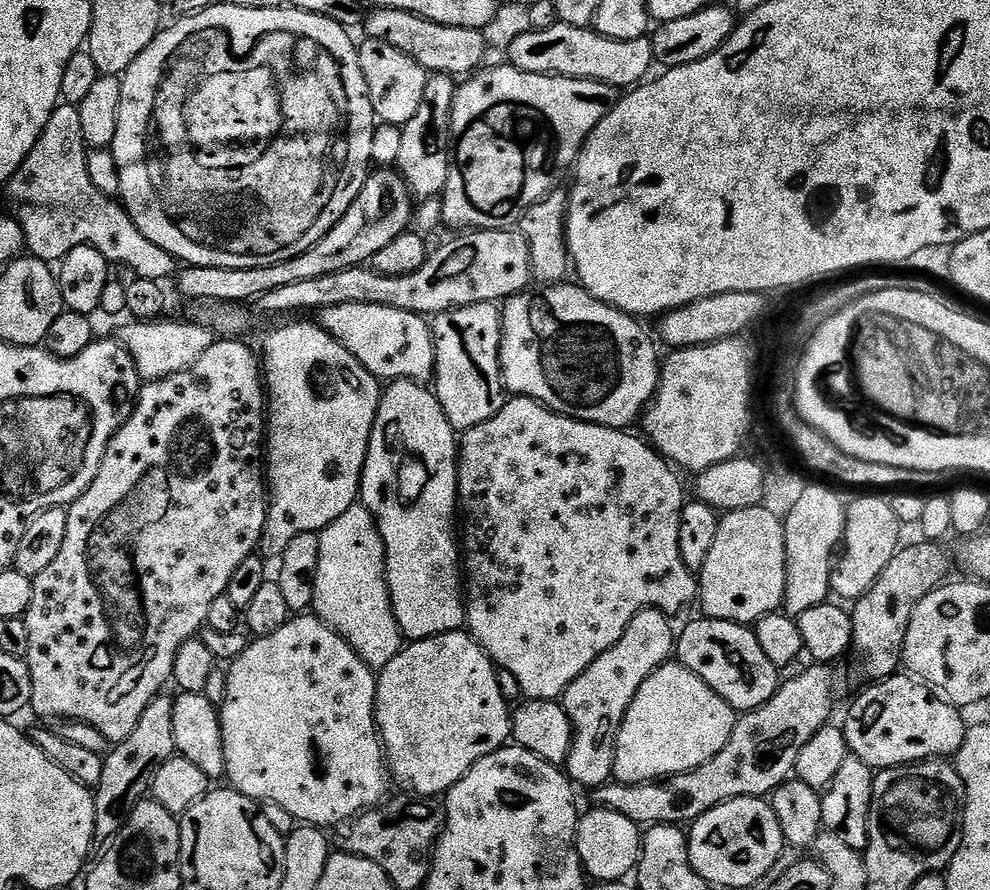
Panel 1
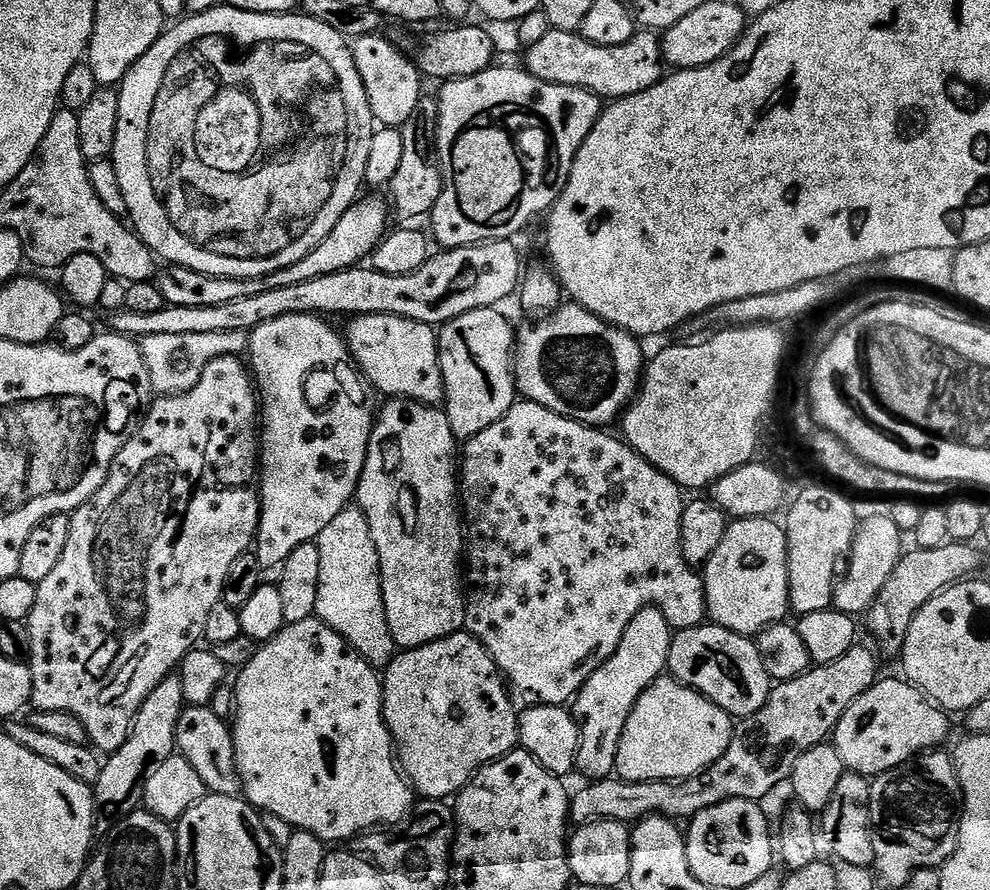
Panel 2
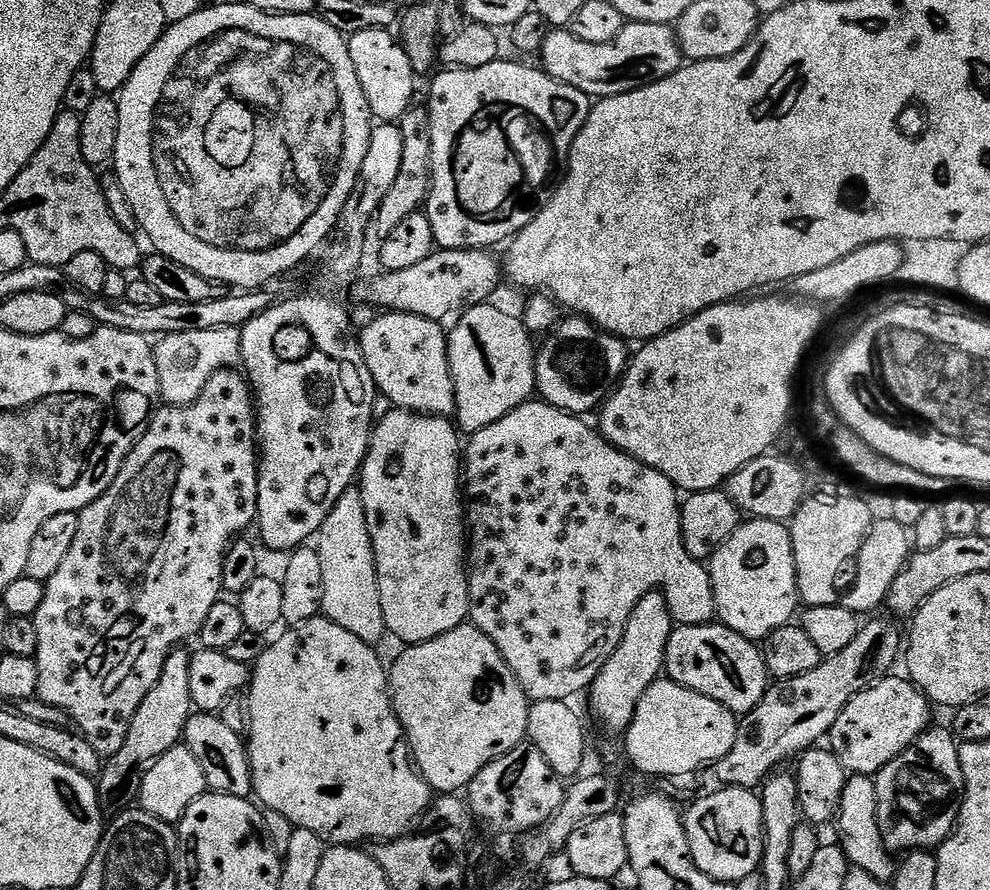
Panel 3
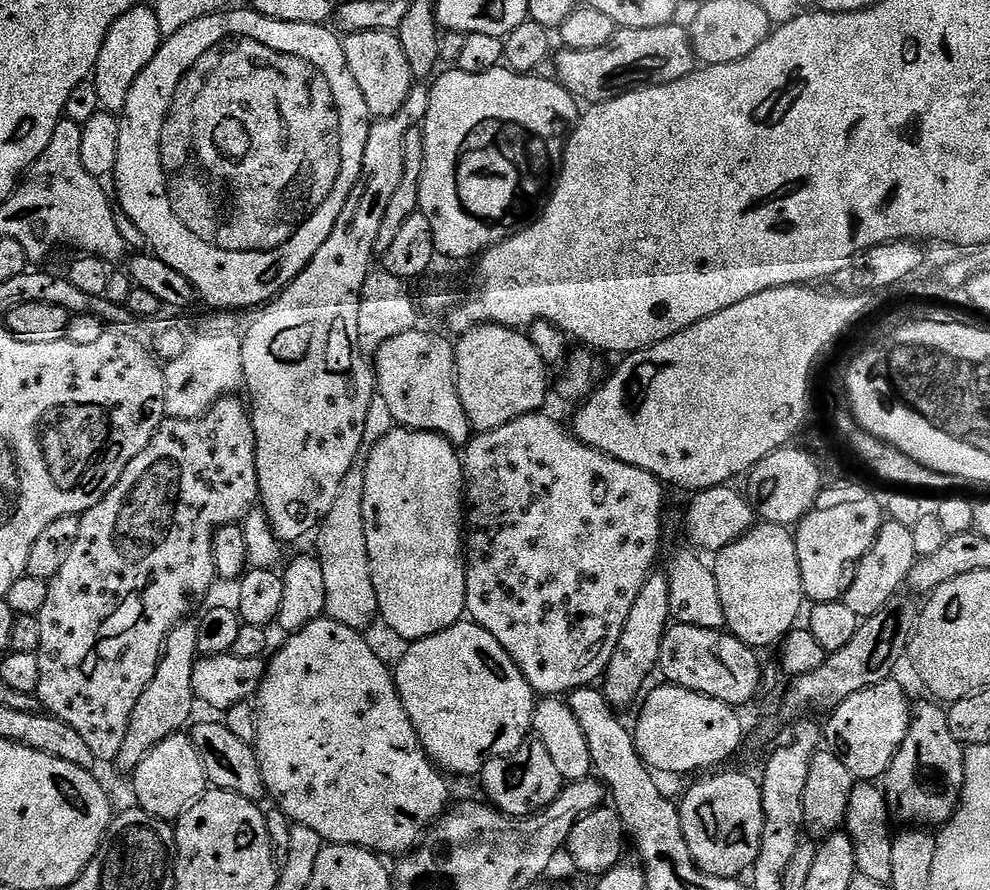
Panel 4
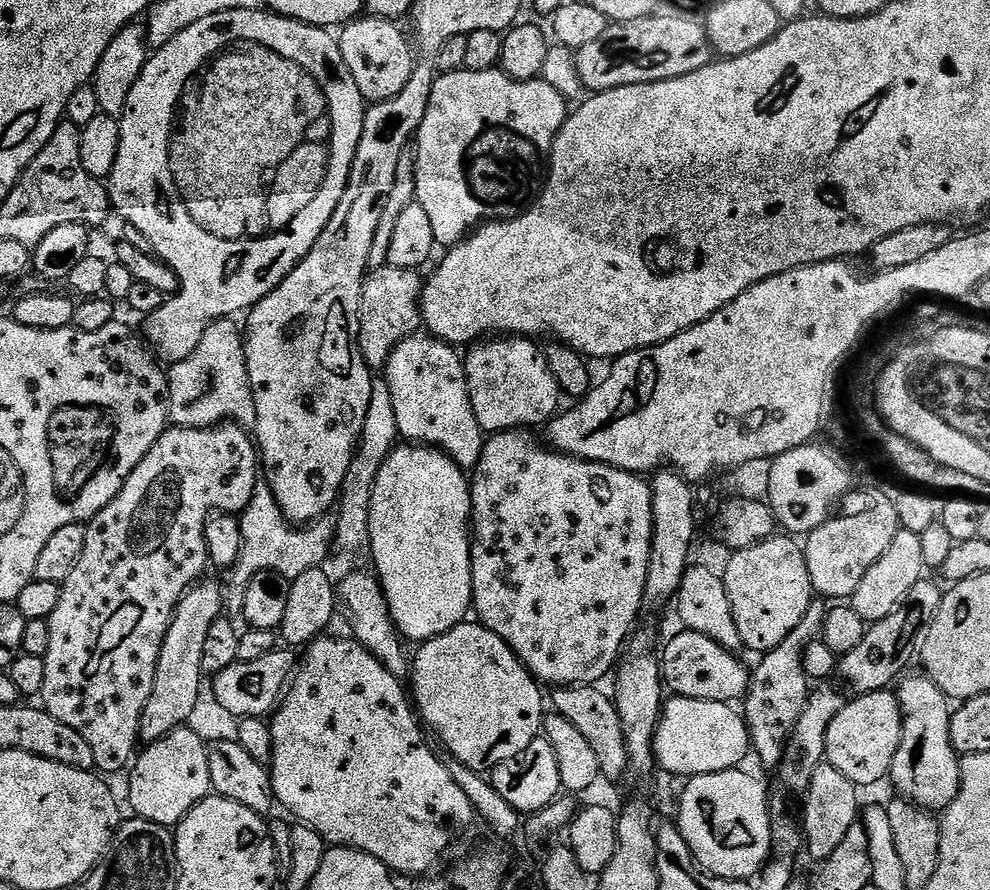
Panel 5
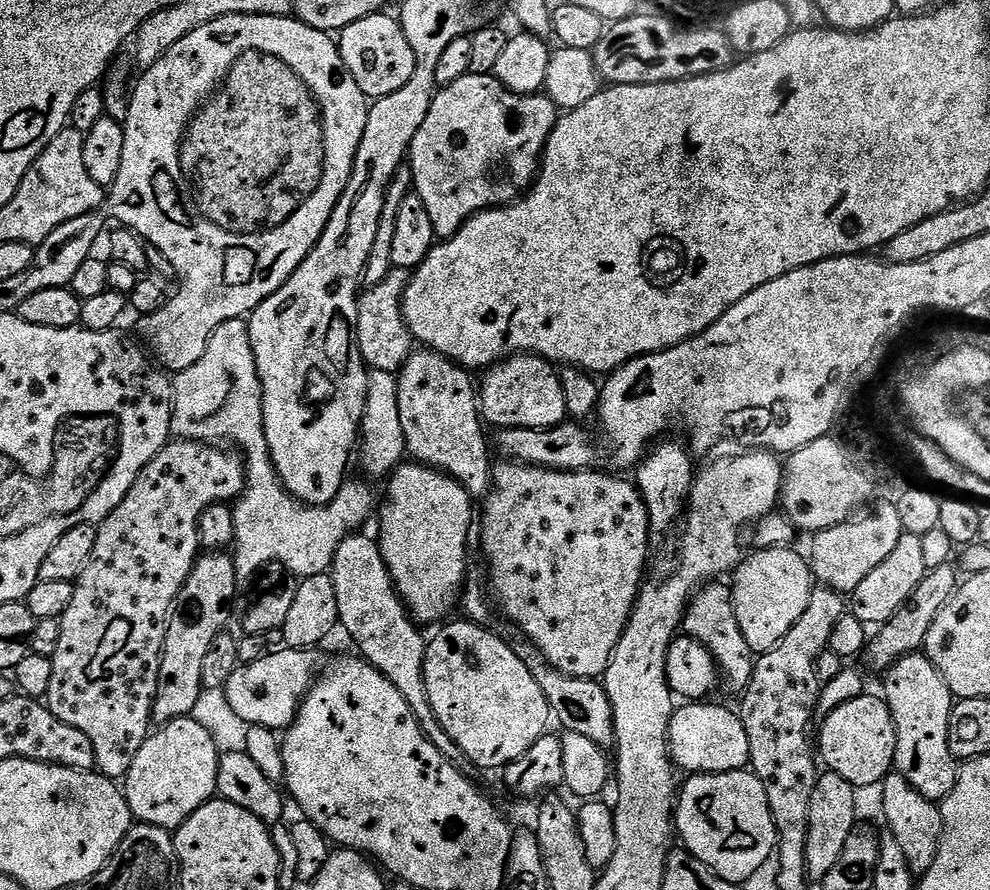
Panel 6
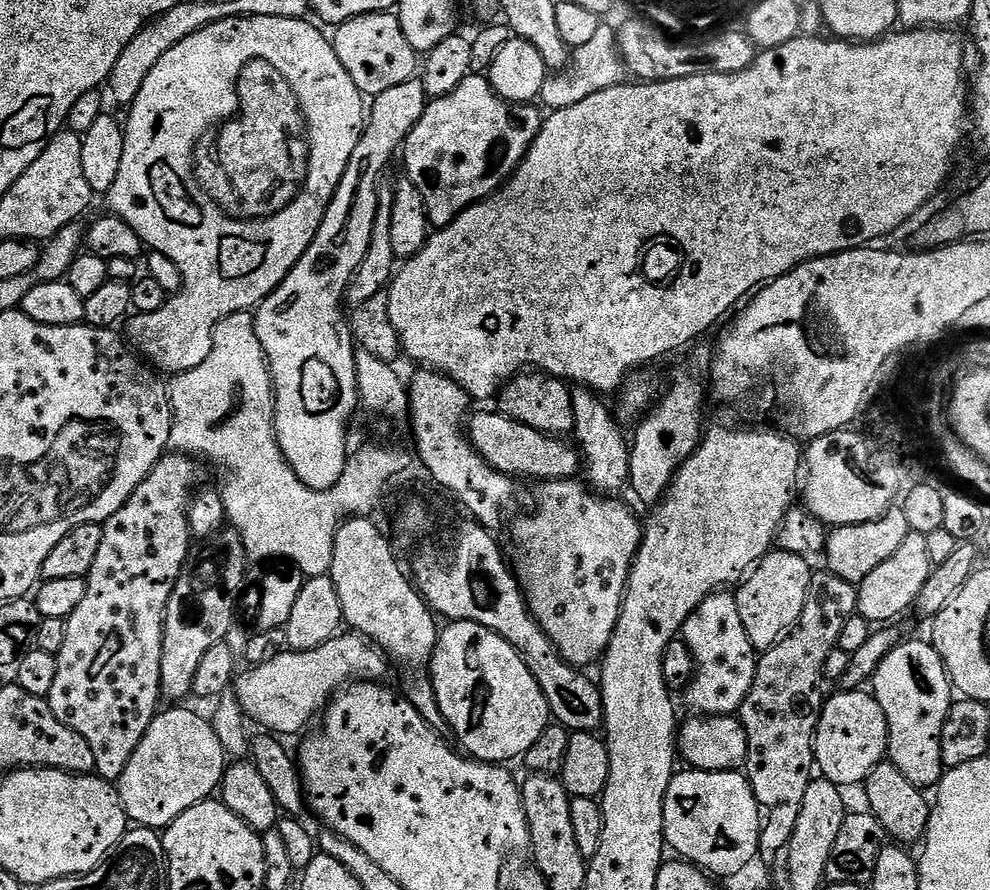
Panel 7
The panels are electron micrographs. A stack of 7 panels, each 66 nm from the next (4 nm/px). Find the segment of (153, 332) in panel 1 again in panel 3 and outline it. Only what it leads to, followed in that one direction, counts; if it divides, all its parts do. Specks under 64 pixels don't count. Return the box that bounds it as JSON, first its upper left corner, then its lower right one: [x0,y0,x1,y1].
[154,328,240,406]

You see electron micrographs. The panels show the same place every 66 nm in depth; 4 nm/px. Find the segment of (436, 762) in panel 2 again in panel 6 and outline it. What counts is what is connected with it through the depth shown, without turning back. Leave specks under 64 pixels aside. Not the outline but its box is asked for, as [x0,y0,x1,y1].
[424,622,550,769]

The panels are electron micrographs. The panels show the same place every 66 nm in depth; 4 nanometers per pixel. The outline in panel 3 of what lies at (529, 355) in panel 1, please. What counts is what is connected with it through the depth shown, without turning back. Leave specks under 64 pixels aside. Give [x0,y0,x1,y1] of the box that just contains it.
[536,314,630,417]

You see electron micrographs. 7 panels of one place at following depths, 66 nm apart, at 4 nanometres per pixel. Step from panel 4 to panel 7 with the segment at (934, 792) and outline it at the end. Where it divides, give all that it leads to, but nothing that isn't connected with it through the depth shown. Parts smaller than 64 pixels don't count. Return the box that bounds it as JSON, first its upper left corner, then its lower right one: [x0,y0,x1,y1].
[870,639,954,790]

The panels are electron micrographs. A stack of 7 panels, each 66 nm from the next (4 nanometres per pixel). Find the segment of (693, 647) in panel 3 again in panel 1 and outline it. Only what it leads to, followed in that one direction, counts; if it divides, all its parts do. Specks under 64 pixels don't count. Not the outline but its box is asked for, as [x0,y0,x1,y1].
[674,619,782,714]

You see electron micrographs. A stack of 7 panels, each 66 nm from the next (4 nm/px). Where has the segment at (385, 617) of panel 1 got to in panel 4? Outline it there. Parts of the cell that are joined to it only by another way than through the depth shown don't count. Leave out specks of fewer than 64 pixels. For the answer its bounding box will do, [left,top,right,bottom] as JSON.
[318,467,380,630]

